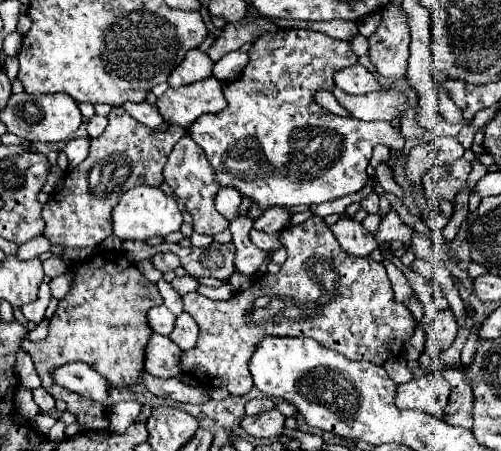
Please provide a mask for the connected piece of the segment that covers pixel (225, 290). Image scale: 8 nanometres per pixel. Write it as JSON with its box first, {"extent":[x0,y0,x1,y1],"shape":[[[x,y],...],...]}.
{"extent":[198,282,234,300],"shape":[[[224,282],[220,288],[208,288],[208,286],[200,286],[198,292],[202,296],[208,296],[208,298],[216,298],[216,300],[228,300],[232,294],[234,294],[234,288],[230,282]]]}

